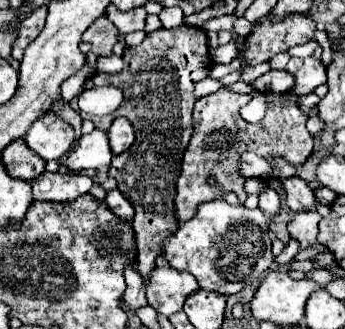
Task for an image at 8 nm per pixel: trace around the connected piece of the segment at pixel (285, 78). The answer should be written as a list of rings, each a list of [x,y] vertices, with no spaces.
[[[267,71],[265,75],[257,77],[251,87],[255,91],[271,91],[271,93],[285,93],[293,87],[293,77],[287,71]]]

